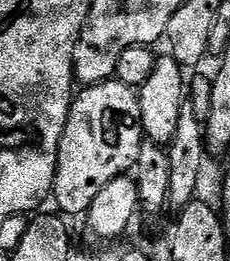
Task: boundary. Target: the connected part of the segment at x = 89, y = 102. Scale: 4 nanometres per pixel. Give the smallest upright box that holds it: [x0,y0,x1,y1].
[52,80,146,216]

